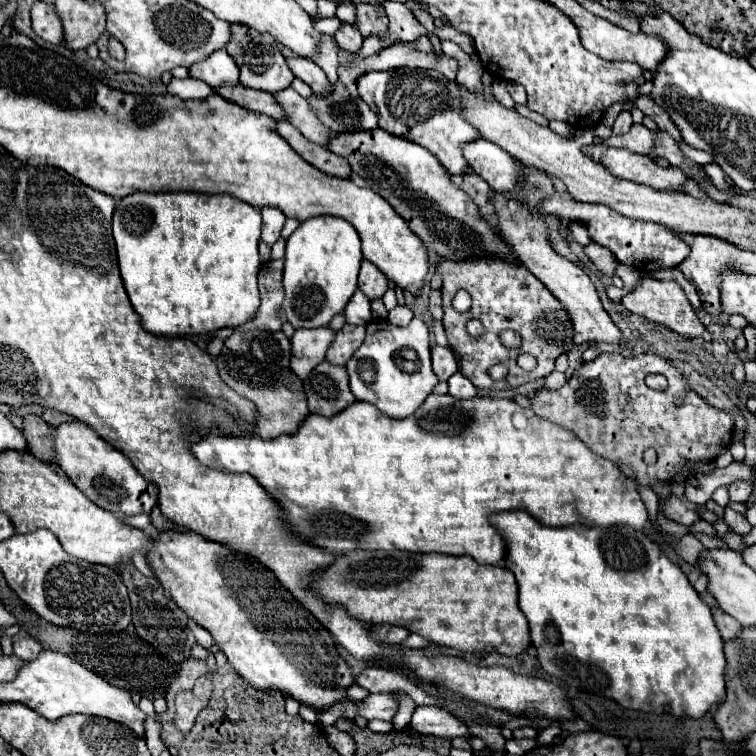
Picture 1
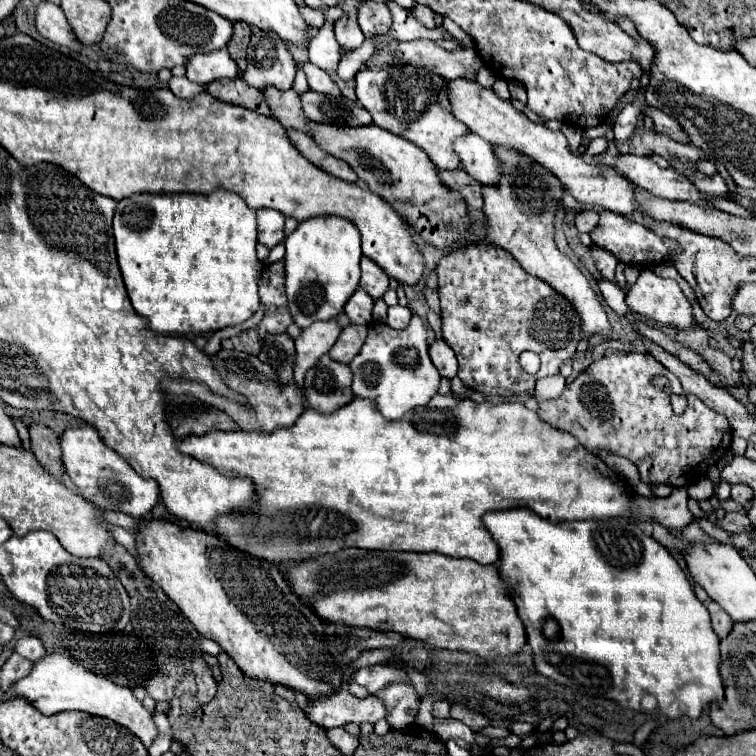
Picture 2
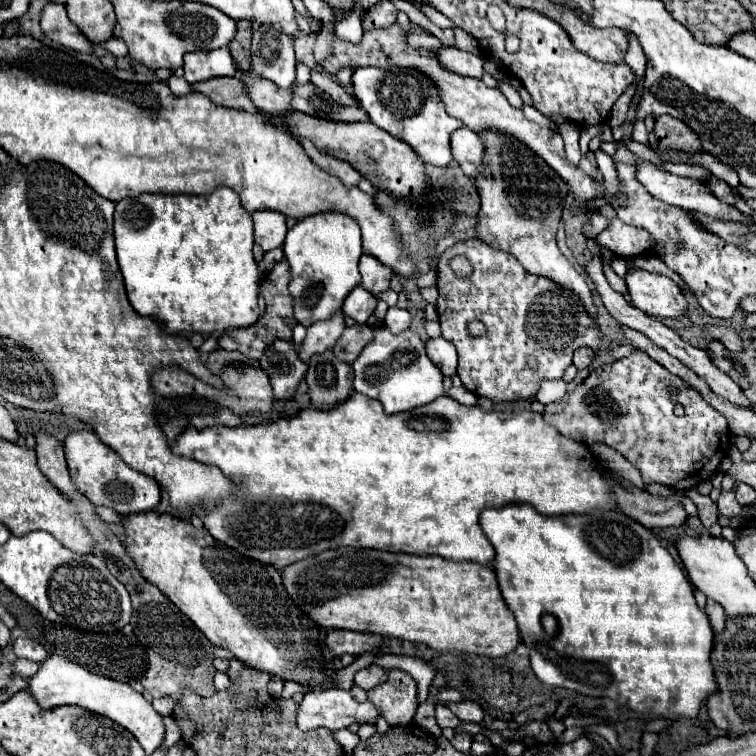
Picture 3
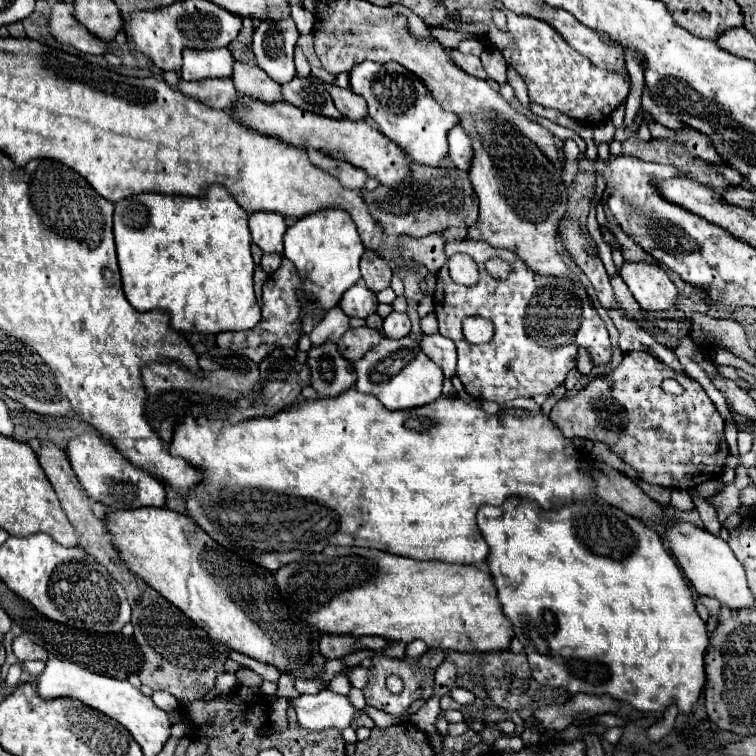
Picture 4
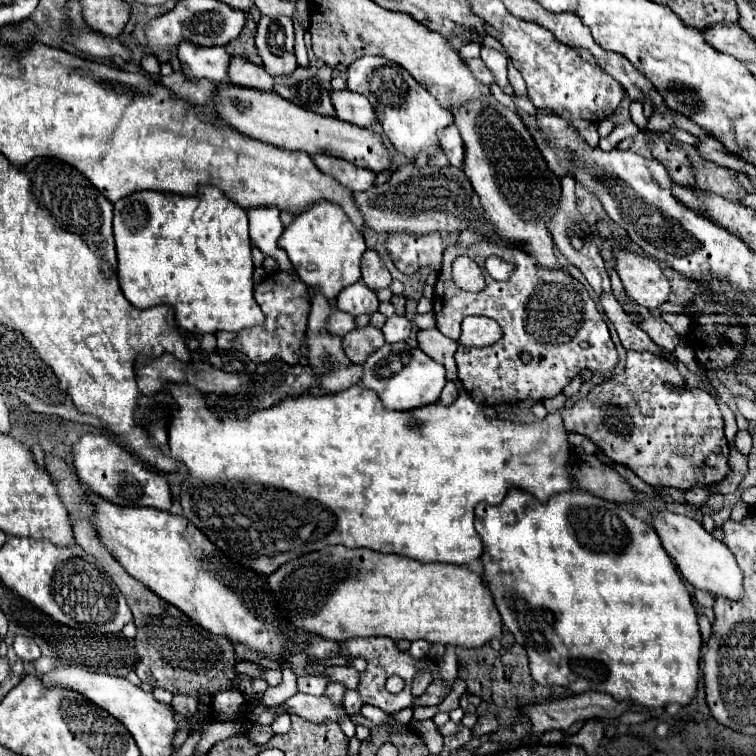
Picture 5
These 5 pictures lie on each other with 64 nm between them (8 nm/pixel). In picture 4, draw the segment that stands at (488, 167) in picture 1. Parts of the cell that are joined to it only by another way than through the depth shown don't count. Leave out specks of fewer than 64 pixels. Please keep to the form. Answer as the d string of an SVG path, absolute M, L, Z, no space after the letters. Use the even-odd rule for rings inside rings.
M456 126L448 132L448 156L450 156L450 160L454 162L456 168L460 168L464 172L470 168L472 142L460 126Z

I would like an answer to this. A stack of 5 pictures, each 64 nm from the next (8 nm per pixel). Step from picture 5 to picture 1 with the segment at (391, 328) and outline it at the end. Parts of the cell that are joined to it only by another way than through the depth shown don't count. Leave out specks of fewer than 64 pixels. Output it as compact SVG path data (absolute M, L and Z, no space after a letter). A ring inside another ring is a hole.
M396 306L394 310L390 310L388 314L388 322L394 326L406 326L412 320L412 310L408 306Z

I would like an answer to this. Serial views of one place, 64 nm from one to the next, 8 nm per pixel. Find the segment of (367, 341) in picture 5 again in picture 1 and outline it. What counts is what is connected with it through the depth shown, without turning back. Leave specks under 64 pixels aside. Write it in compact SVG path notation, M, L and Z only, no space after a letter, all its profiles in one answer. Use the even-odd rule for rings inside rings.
M346 324L342 330L336 332L336 338L326 352L326 360L330 364L344 366L354 356L354 352L360 348L360 344L364 342L364 334L366 334L364 326Z

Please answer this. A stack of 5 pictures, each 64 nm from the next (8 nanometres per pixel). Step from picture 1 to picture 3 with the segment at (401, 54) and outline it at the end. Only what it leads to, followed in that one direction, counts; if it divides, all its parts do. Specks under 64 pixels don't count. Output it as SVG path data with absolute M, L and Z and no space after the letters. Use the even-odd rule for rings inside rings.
M440 48L438 58L450 72L456 72L462 76L474 76L474 78L482 78L484 74L482 58L478 54L462 52L458 48Z

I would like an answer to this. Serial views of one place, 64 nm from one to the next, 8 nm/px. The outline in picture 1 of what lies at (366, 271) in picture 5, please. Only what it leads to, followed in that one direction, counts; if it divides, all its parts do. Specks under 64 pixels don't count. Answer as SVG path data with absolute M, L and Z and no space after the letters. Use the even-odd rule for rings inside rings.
M362 260L362 270L360 270L360 278L358 278L358 288L370 298L382 298L384 292L388 290L388 278L370 262L370 260Z

